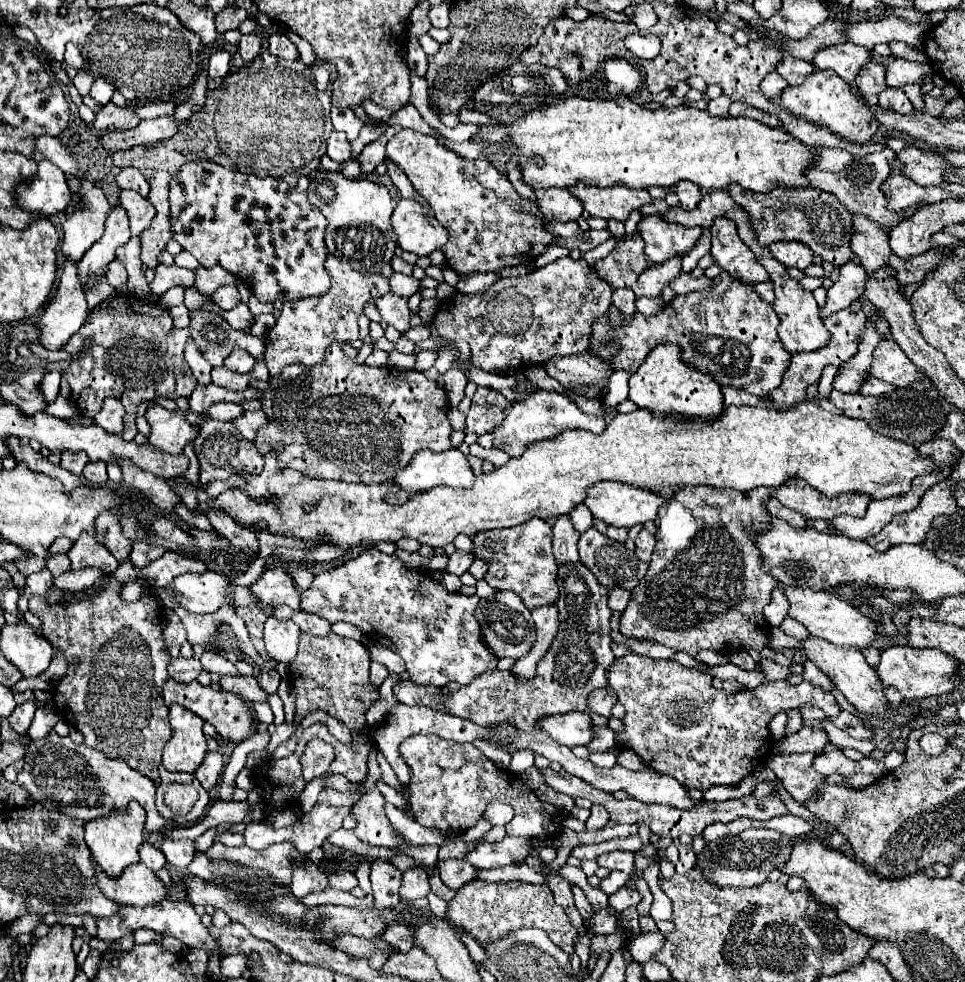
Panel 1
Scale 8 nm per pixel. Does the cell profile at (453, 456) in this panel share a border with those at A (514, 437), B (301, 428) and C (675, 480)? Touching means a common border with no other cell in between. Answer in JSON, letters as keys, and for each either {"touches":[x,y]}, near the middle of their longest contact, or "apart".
{"A":"apart","B":{"touches":[417,452]},"C":{"touches":[424,490]}}

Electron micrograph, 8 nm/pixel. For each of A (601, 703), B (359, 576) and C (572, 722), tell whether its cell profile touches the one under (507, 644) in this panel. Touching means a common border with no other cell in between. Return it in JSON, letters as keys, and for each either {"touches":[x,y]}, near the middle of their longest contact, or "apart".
{"A":"apart","B":{"touches":[482,632]},"C":"apart"}

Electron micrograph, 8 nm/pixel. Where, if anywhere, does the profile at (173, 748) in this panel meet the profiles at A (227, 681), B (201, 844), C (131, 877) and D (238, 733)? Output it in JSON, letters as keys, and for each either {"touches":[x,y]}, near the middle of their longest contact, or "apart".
{"A":"apart","B":"apart","C":"apart","D":{"touches":[187,709]}}

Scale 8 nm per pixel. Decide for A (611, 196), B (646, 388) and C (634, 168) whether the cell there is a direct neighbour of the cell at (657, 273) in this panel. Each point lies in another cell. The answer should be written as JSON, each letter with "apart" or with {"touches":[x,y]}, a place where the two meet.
{"A":"apart","B":"apart","C":"apart"}

